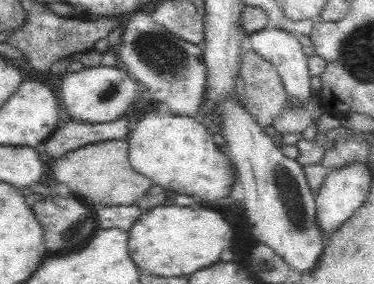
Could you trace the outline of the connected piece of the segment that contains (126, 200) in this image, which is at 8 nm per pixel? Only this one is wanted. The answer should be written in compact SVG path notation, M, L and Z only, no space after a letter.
M108 140L68 151L53 163L53 179L65 183L73 196L85 205L131 205L139 201L154 185L149 178L137 173L127 157L127 140Z

